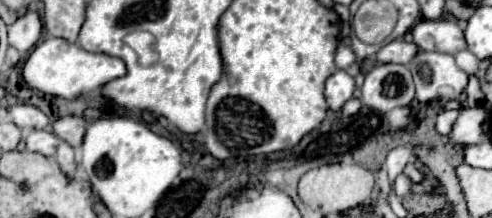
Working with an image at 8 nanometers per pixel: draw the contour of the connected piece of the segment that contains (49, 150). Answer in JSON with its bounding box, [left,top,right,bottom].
[29,129,59,157]

